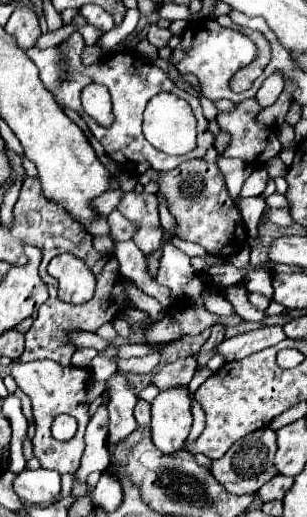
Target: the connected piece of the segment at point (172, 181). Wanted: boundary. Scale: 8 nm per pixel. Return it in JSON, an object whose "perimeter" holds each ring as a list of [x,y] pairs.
{"perimeter":[[[189,160],[179,164],[175,170],[159,172],[145,170],[139,176],[139,182],[155,182],[159,186],[161,196],[167,200],[167,208],[177,220],[179,238],[201,244],[209,254],[219,258],[231,258],[243,248],[247,248],[249,234],[245,230],[245,222],[241,218],[239,206],[229,198],[225,178],[217,164],[209,164],[205,160]]]}

